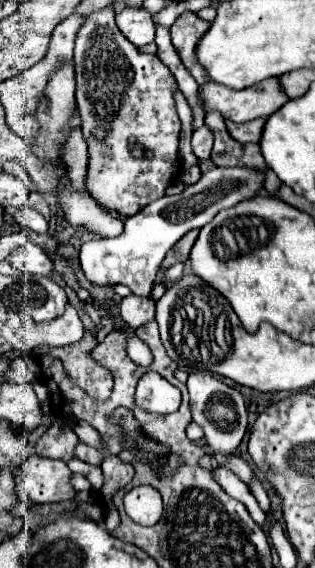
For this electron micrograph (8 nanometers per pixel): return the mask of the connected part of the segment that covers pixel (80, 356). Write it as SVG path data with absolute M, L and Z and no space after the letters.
M85 330L79 342L45 350L41 352L41 356L59 358L77 386L81 386L89 396L97 400L107 400L113 390L113 376L105 366L93 360L91 352L95 346L97 346L95 336L89 330Z

